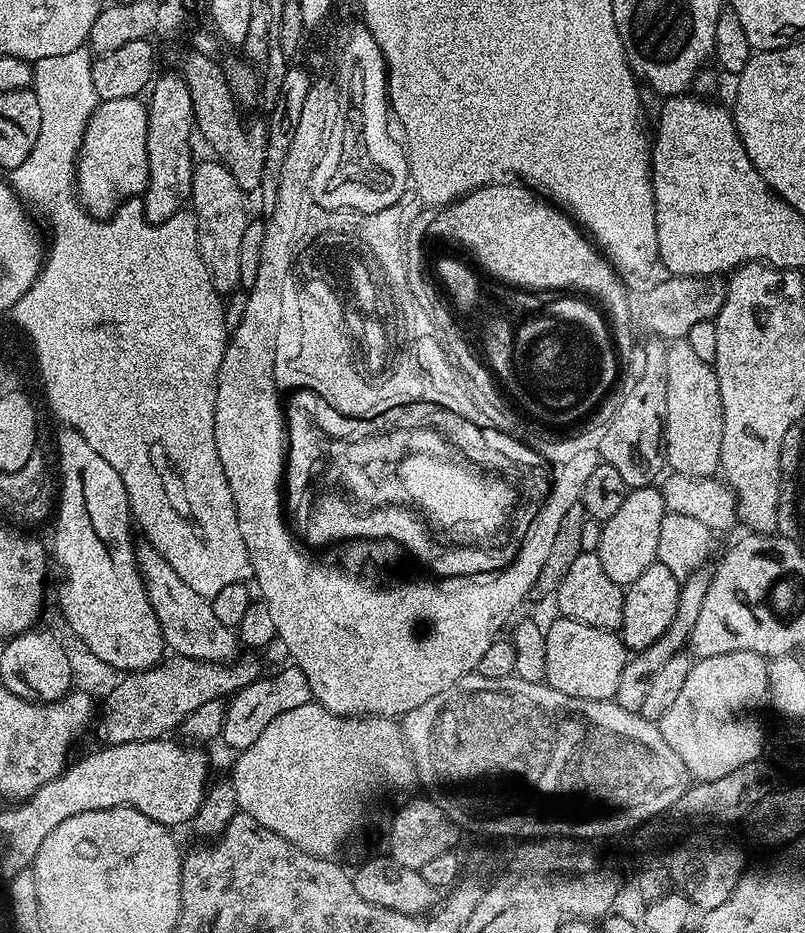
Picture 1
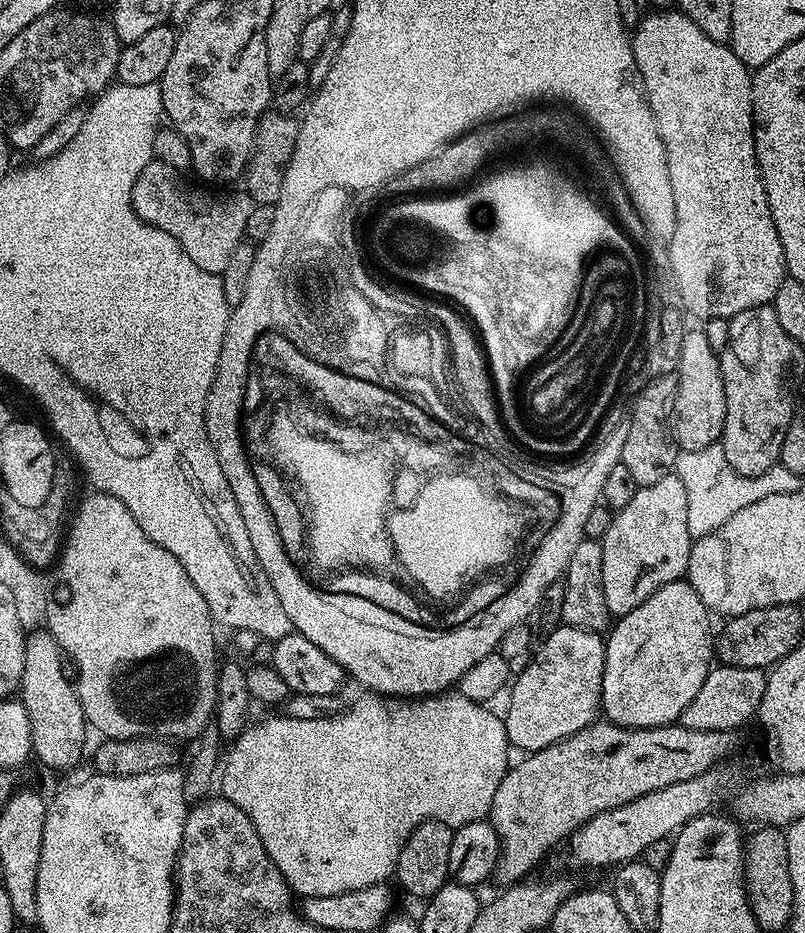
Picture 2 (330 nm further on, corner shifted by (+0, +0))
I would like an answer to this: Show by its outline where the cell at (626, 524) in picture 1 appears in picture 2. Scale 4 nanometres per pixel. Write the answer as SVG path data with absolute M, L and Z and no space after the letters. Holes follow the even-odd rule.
M669 474L658 478L645 488L637 487L634 498L630 498L627 506L622 506L613 515L610 530L606 530L602 546L602 590L606 594L606 606L613 617L625 616L634 606L642 606L650 594L654 594L662 586L675 580L685 579L690 550L694 537L686 526L686 486L682 486L682 478Z

